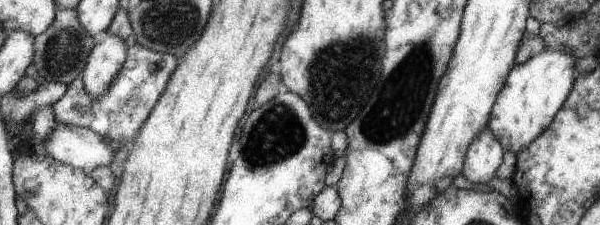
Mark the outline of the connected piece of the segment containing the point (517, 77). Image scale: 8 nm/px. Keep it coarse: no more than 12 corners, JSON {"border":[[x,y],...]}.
{"border":[[548,49],[515,64],[487,126],[520,153],[549,129],[578,57]]}

